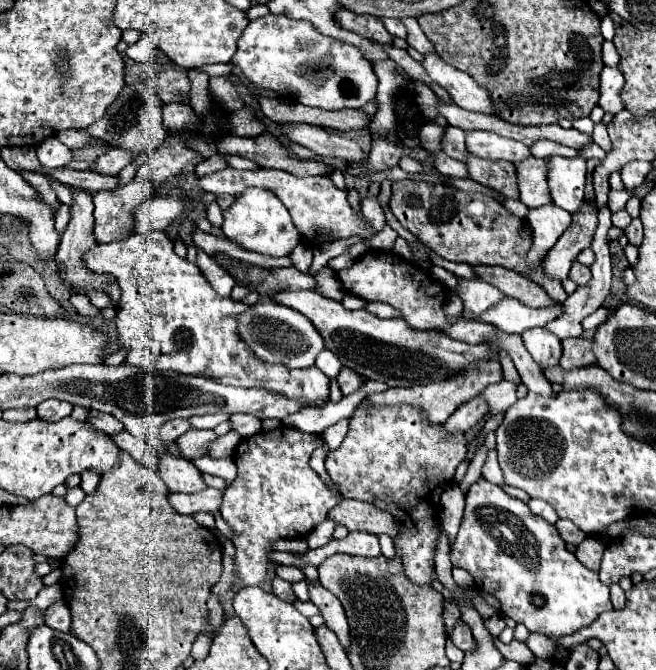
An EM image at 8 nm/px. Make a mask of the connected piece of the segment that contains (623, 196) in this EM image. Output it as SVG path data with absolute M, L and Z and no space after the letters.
M625 189L625 191L611 191L609 193L609 211L615 213L615 211L621 211L625 209L625 203L629 201L631 193Z

